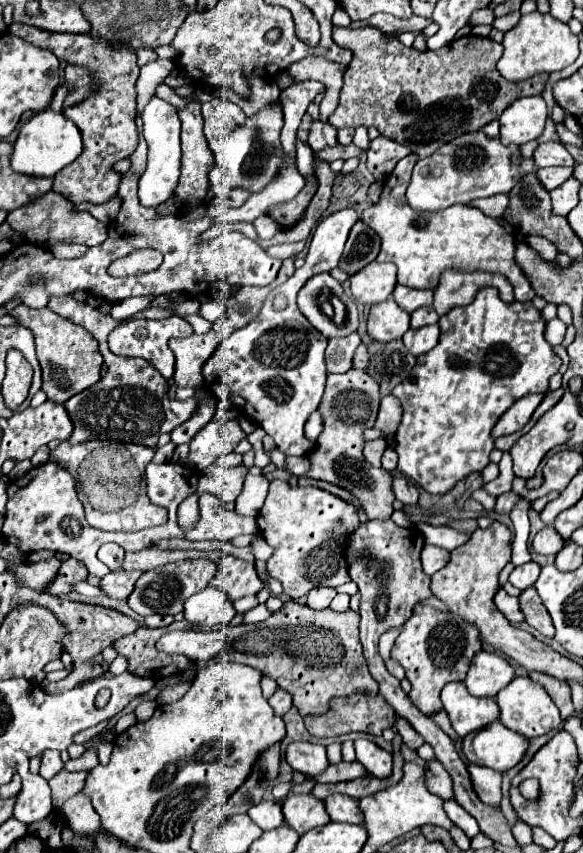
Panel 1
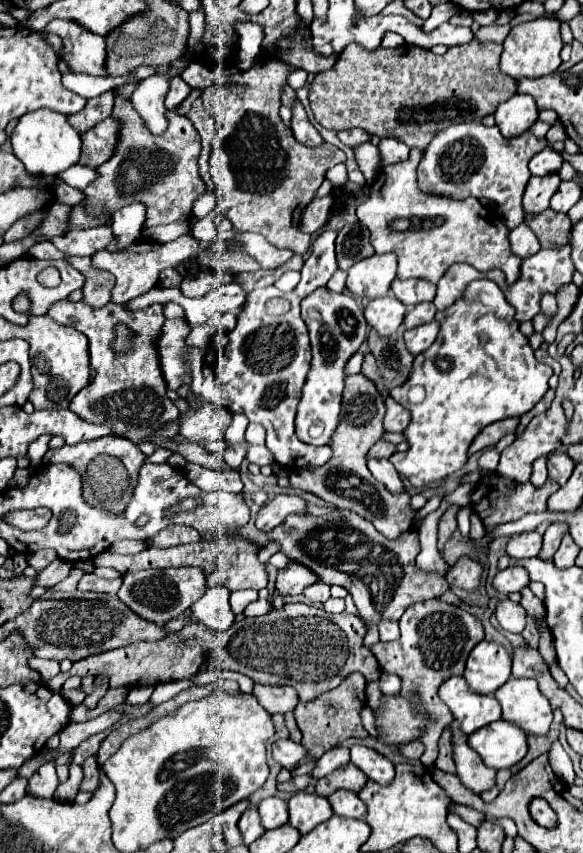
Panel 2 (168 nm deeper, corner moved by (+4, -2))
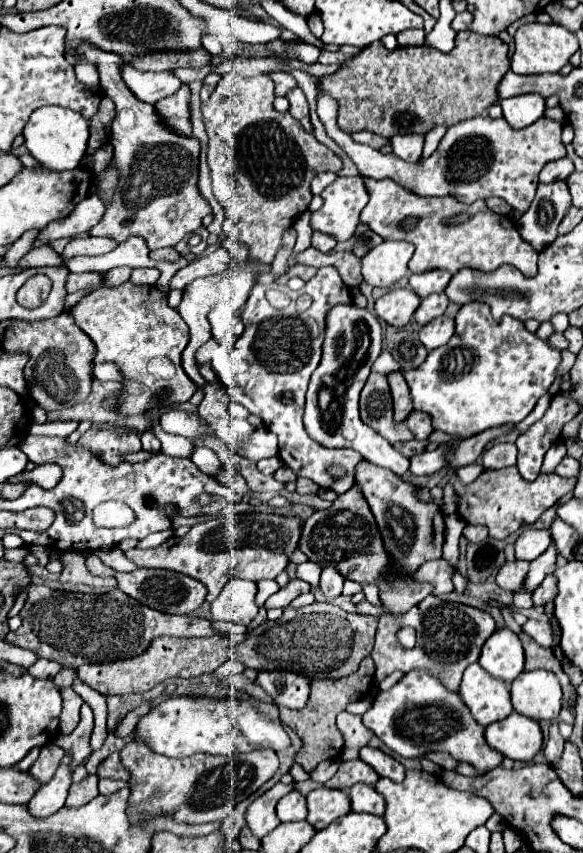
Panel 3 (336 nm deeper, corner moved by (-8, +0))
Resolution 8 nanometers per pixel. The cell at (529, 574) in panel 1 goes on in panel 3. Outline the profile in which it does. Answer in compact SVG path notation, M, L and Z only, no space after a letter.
M515 561L515 563L505 563L499 573L497 573L497 585L507 591L521 591L525 587L525 577L529 571L527 561Z

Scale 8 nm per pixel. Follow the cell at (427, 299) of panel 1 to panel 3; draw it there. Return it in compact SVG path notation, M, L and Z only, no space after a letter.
M429 271L419 275L409 275L409 289L423 299L423 297L429 297L431 293L443 293L449 281L451 281L451 273Z

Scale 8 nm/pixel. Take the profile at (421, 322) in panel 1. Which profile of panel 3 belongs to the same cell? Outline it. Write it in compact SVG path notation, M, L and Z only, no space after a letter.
M433 293L433 295L425 297L421 301L419 309L415 311L415 321L419 325L425 325L425 323L433 321L435 317L441 317L445 313L445 309L447 309L447 303L449 303L449 299L445 297L445 293L441 293L441 295Z

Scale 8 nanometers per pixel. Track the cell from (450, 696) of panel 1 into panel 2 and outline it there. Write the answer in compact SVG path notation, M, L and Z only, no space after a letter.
M451 677L441 685L441 699L445 701L445 705L451 709L453 717L459 721L461 731L465 731L465 735L471 735L473 731L501 719L501 705L497 703L497 699L493 695L479 695L475 691L469 691L469 685L465 681L465 677Z

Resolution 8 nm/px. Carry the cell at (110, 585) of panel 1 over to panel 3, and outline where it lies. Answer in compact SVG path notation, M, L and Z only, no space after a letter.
M61 553L61 563L63 563L63 571L59 581L63 583L83 583L83 585L91 585L91 587L109 587L115 589L117 587L117 579L115 577L95 577L87 571L85 567L85 559L81 553Z

